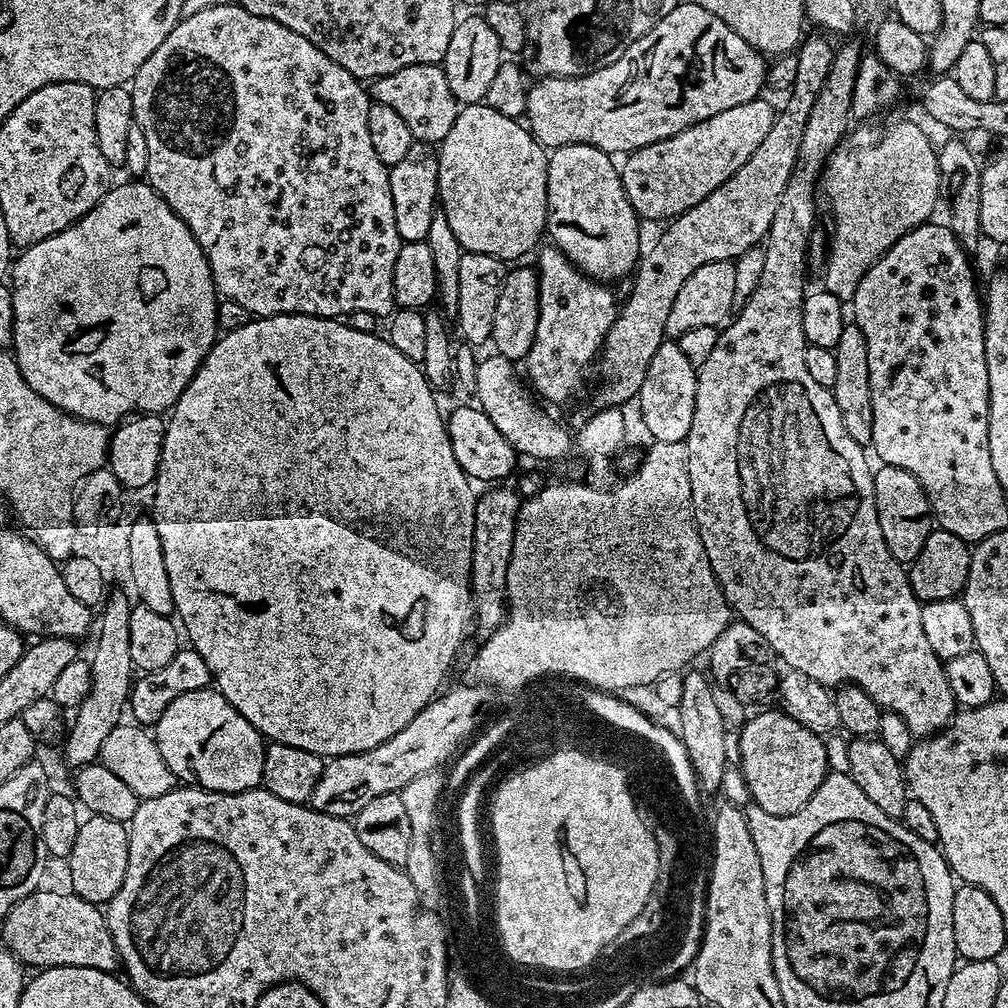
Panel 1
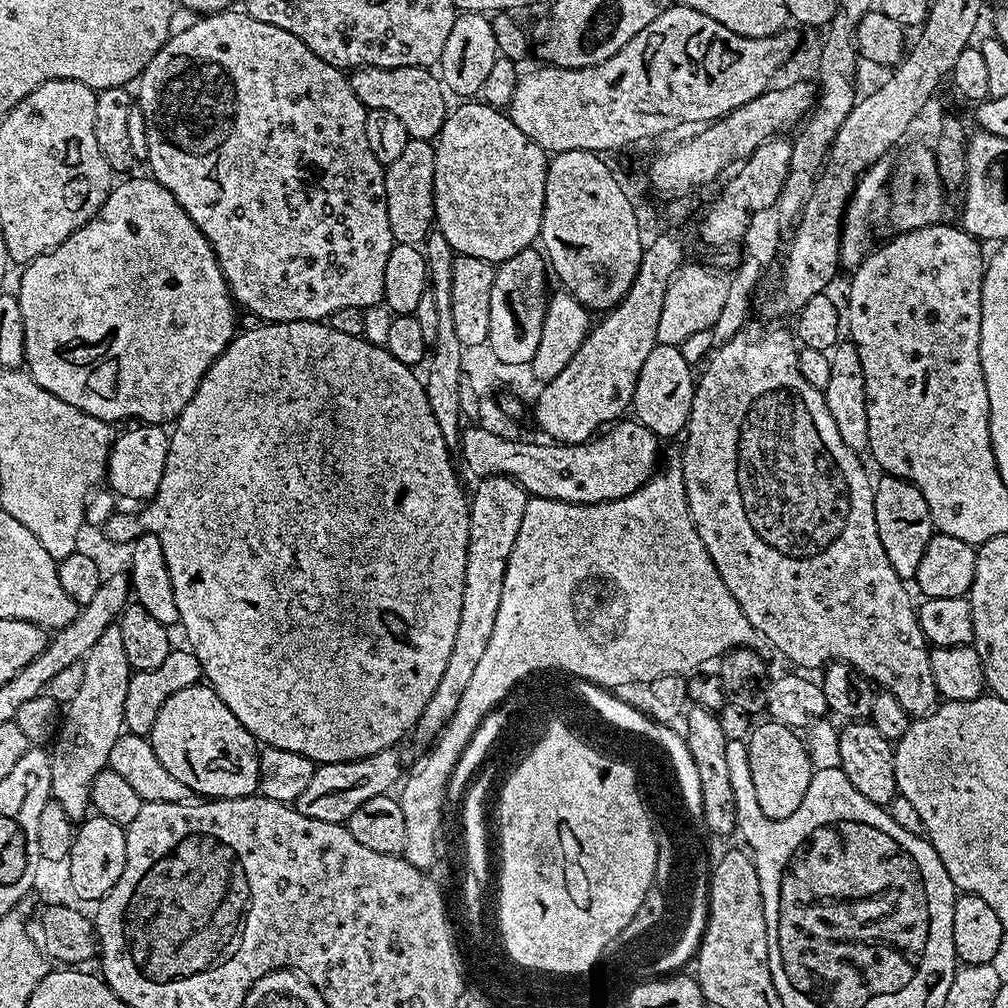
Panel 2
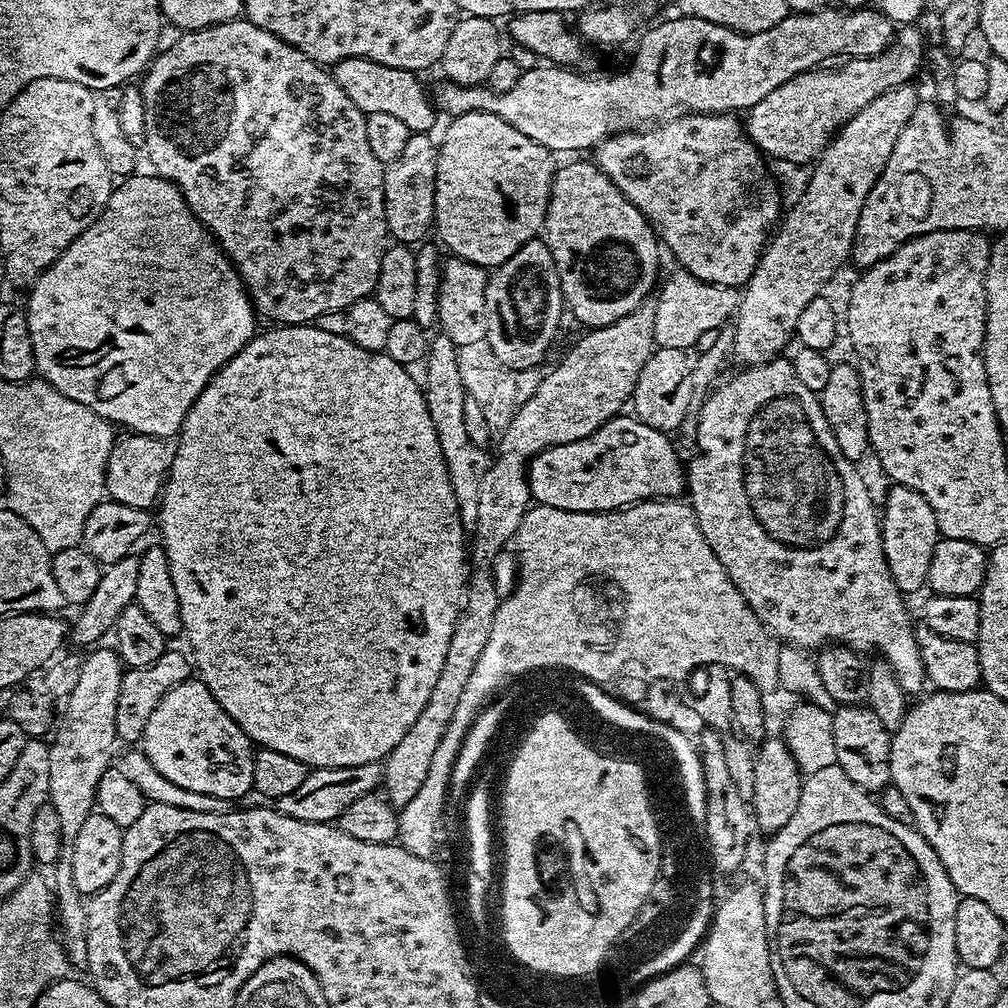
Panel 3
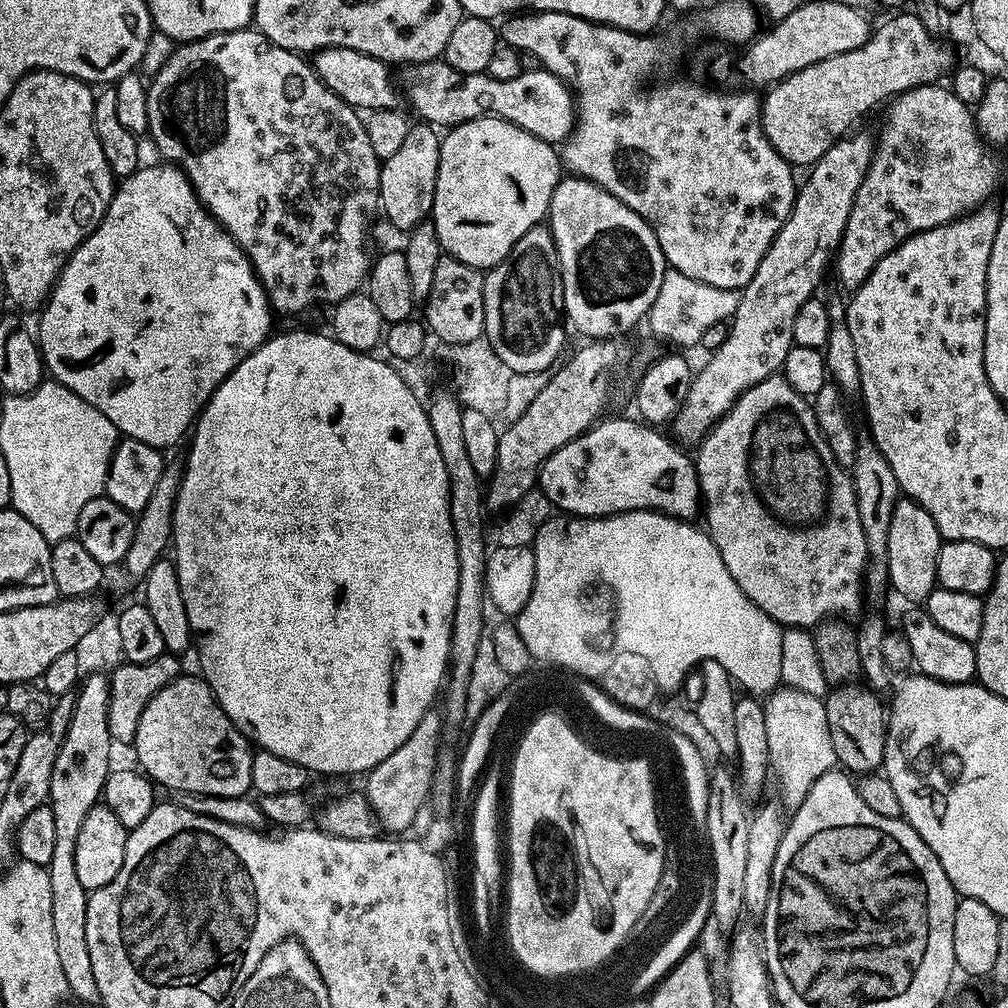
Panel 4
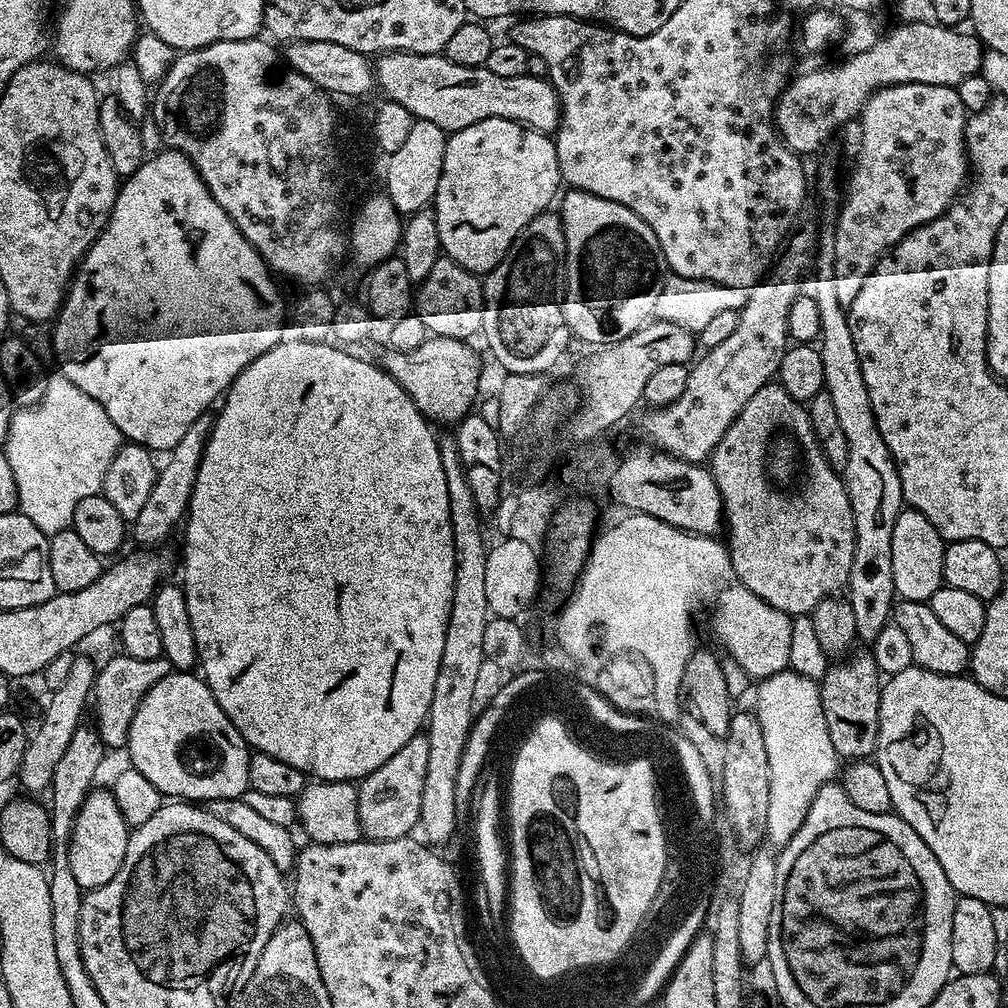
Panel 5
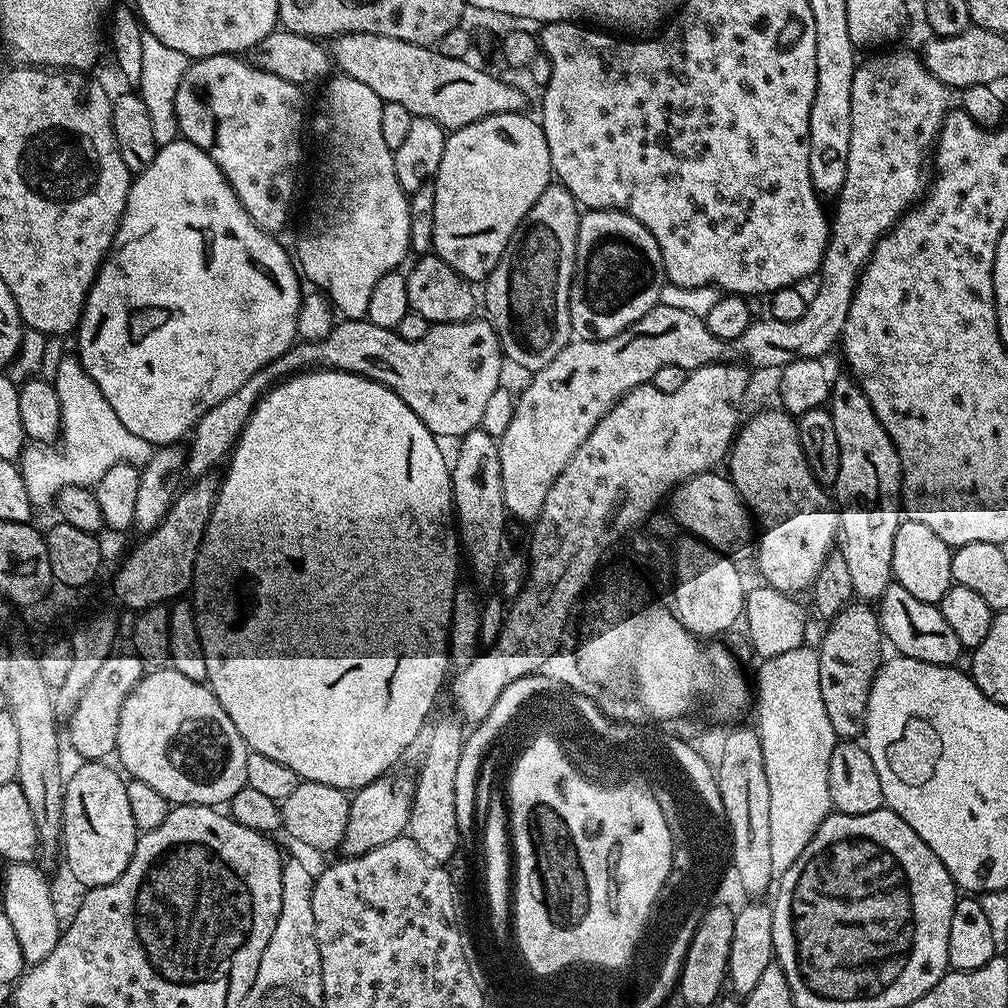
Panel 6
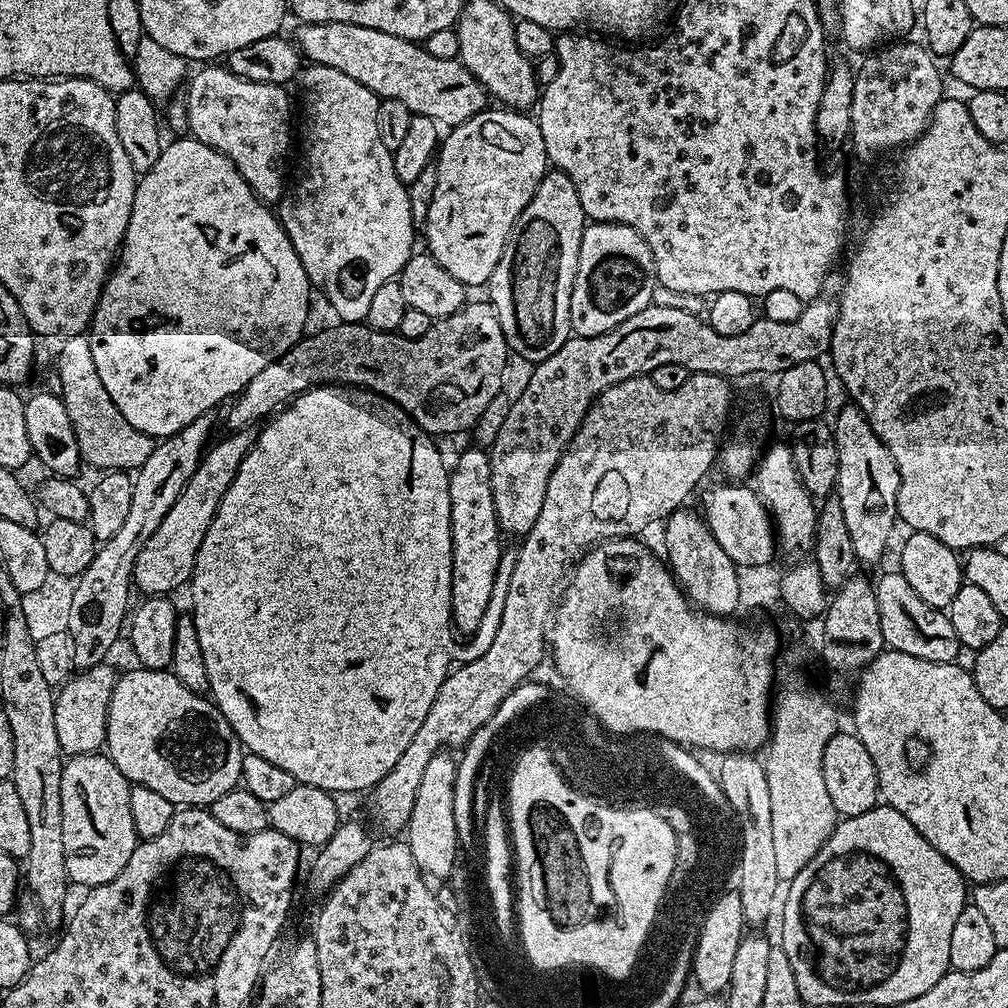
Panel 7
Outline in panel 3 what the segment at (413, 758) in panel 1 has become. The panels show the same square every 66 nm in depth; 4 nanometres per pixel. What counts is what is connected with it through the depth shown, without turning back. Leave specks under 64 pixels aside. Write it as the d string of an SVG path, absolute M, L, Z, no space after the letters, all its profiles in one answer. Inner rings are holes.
M379 763L354 767L311 769L306 782L302 782L302 786L298 786L298 790L294 790L291 794L282 794L282 798L275 800L274 807L277 812L286 814L298 822L310 822L311 824L333 823L340 818L346 809L350 808L351 803L356 802L360 797L364 797L365 794L375 791L382 781L383 767Z

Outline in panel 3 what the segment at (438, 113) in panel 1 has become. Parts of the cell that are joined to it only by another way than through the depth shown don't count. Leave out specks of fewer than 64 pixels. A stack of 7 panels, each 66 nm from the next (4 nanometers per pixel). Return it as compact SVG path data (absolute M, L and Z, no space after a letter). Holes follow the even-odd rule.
M346 58L340 60L331 69L332 77L346 90L350 102L358 106L366 114L391 114L394 118L406 122L406 126L414 134L428 134L433 130L438 117L438 109L433 97L424 89L421 77L410 70L402 70L394 66L382 66L382 62L374 62L366 58Z

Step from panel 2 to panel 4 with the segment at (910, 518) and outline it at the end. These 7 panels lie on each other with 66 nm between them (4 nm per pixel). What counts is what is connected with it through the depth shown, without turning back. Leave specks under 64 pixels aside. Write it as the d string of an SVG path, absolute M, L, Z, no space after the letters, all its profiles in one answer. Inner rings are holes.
M907 498L896 501L894 518L890 518L890 534L888 535L888 582L891 591L897 592L904 600L927 601L928 596L938 587L936 583L936 567L942 537L938 526L934 526L934 518Z

